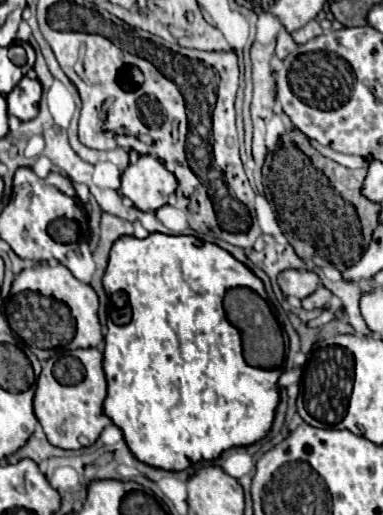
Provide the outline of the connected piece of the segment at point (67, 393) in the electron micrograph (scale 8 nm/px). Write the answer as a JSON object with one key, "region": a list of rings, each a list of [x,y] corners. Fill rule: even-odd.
{"region":[[[97,348],[73,350],[71,354],[83,360],[85,380],[73,386],[63,386],[53,376],[41,372],[41,376],[37,378],[37,390],[35,390],[35,416],[53,446],[77,450],[77,448],[91,446],[99,438],[103,428],[111,424],[111,420],[103,414],[103,400],[107,392],[107,382],[101,366],[103,354]]]}

